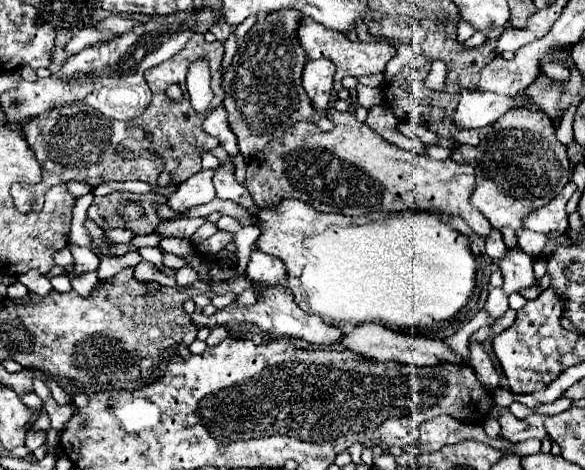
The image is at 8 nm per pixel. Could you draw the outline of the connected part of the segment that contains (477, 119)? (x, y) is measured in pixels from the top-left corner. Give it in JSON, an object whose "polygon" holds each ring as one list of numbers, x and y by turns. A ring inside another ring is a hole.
{"polygon":[[464,89,460,93,460,103,450,115,450,119,456,129,480,129,492,125,508,109,524,103,528,103,524,95,504,97,496,93,478,93,476,89,474,91]]}

